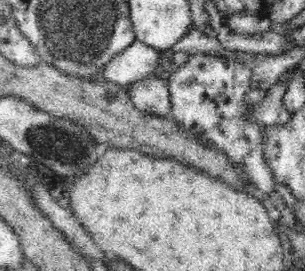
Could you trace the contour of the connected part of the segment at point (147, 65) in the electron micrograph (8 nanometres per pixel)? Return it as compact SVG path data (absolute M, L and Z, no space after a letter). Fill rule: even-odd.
M135 40L127 50L113 57L99 79L129 87L143 76L155 73L162 52Z

